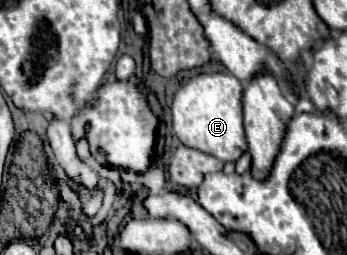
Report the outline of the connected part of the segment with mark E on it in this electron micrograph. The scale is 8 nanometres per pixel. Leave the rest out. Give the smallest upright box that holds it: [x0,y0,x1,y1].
[171,74,247,162]

